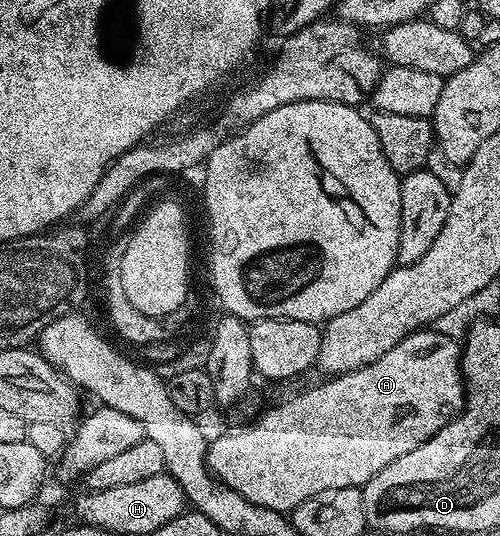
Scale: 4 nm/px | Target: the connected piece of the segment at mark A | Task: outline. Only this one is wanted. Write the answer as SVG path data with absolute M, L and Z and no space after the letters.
M434 328L414 330L409 336L405 336L405 340L401 340L396 346L389 348L389 352L385 352L385 356L381 356L381 360L373 360L373 364L365 364L365 368L336 374L323 381L327 382L321 383L320 386L311 386L308 390L301 391L296 398L291 398L288 402L283 402L280 406L265 411L256 422L251 422L248 426L241 427L240 430L231 430L228 434L221 435L220 438L212 437L207 448L207 466L216 479L231 488L233 492L245 496L245 500L249 500L254 506L290 512L297 508L297 504L326 490L349 488L350 486L361 488L370 478L377 476L377 472L381 472L381 468L393 464L393 460L405 456L405 452L413 452L413 448L425 444L425 440L432 438L442 426L446 426L463 409L465 401L460 343L452 335L442 334Z

